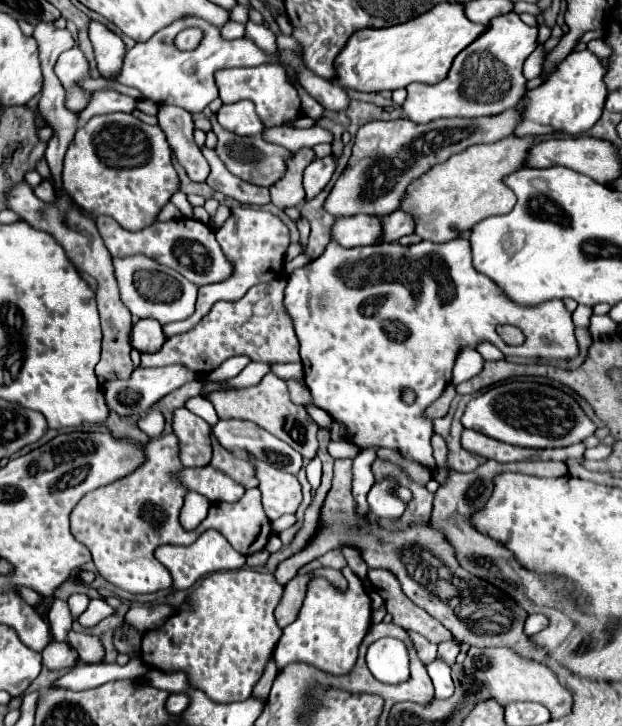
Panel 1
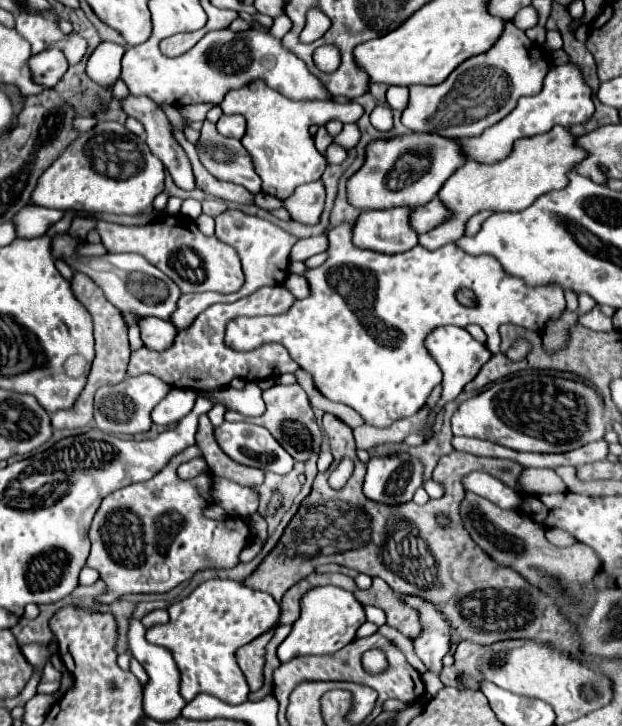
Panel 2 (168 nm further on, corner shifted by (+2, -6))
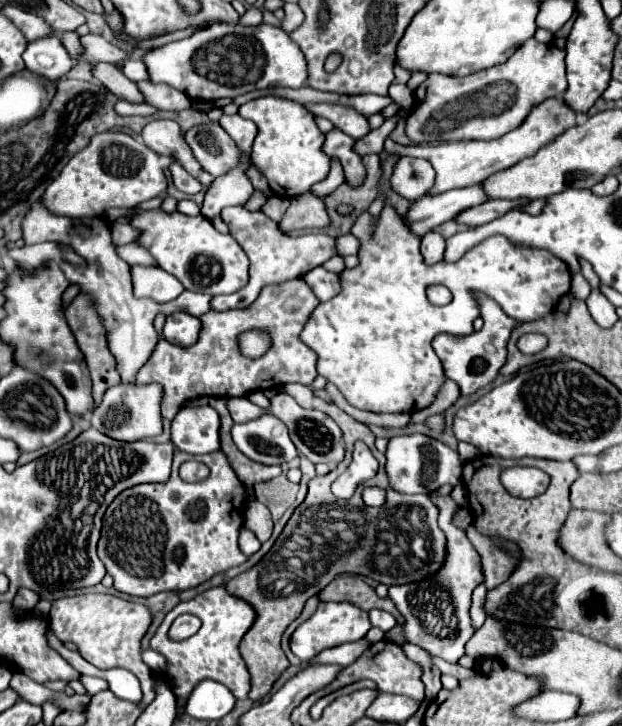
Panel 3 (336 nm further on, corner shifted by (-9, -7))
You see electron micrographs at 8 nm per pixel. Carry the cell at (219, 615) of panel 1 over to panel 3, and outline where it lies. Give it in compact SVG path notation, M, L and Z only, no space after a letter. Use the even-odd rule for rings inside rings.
M225 587L209 589L187 603L179 603L163 619L161 627L157 629L155 637L151 639L151 649L159 651L167 657L167 677L171 681L173 693L187 697L191 693L191 687L195 687L195 683L199 683L203 679L213 679L213 681L219 681L225 687L229 687L237 699L245 699L247 697L247 667L239 653L239 641L245 635L247 627L251 627L253 621L255 621L255 611L251 607L247 607L247 603L243 603L241 599L227 595ZM183 613L199 617L201 629L195 635L191 635L189 639L173 641L167 635L169 625L175 621L175 617L179 617Z

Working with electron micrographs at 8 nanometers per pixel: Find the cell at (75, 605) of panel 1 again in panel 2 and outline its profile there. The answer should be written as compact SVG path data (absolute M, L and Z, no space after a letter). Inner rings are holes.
M188 446L186 450L182 450L180 454L176 454L176 456L174 456L174 458L172 458L172 460L170 460L170 462L168 462L168 464L166 464L166 466L164 466L164 468L162 468L162 470L160 470L160 472L158 472L158 474L156 474L154 478L150 478L150 480L146 480L146 482L138 482L138 484L130 484L130 486L126 486L126 488L122 488L122 490L116 490L116 492L112 492L110 496L106 496L106 498L102 500L102 504L100 504L100 508L96 510L96 514L94 514L94 520L92 520L92 524L90 524L90 532L88 532L88 538L90 538L90 542L92 542L92 550L90 550L90 556L88 556L88 566L90 566L90 568L94 568L94 570L98 570L98 574L100 574L100 578L102 578L102 580L106 582L106 586L108 586L108 594L104 594L104 596L102 596L102 600L106 600L106 604L110 604L110 602L114 602L114 600L118 598L118 594L154 594L154 592L160 592L160 594L162 594L162 592L170 592L170 590L172 590L172 588L176 588L176 586L178 586L180 582L184 582L184 580L190 580L190 578L192 578L192 576L194 576L194 574L196 574L198 570L204 570L204 568L234 568L234 566L238 564L238 556L240 556L240 552L244 550L244 546L252 542L252 530L250 530L250 524L248 524L248 522L246 522L244 518L240 518L240 516L226 516L224 520L208 520L208 518L204 518L203 515L204 508L206 508L207 506L213 503L212 494L211 494L212 474L207 474L210 473L209 470L205 470L204 472L202 472L202 474L200 474L200 476L194 478L194 480L180 480L180 478L177 478L178 474L176 474L176 468L178 468L178 466L180 466L182 462L188 462L188 460L192 460L192 458L196 458L196 456L200 456L200 450L198 450L198 446ZM130 516L136 516L136 518L138 518L138 530L140 530L138 534L134 534L134 532L130 530ZM132 536L134 536L136 540L134 540ZM136 544L142 544L142 548L138 550L138 548L136 548ZM136 550L138 550L138 552L142 554L142 556L140 556L140 560L142 560L142 562L140 562L140 564L130 564L130 558L132 558L132 556L136 556L136 554L134 554ZM124 584L126 584L126 586L124 586Z

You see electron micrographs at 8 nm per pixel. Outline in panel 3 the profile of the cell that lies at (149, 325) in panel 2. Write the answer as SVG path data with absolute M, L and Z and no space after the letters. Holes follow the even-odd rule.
M173 313L167 317L165 327L163 327L163 337L175 345L187 347L197 343L201 331L201 321L189 313Z

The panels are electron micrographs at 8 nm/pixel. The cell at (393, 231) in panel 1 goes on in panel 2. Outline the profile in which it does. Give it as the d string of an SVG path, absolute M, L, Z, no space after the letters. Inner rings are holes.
M434 198L426 206L412 210L410 226L412 226L412 230L416 230L416 234L424 234L424 232L432 230L432 226L438 226L444 218L448 218L448 210L444 210L444 206L440 206L438 198Z

